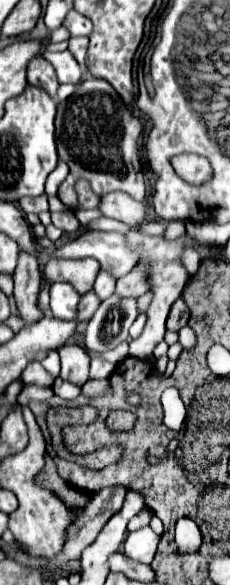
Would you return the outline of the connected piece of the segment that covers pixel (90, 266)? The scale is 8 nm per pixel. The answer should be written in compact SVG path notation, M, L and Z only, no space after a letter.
M51 258L43 268L46 281L66 281L84 295L92 289L94 279L100 271L100 263L96 259L54 259Z

